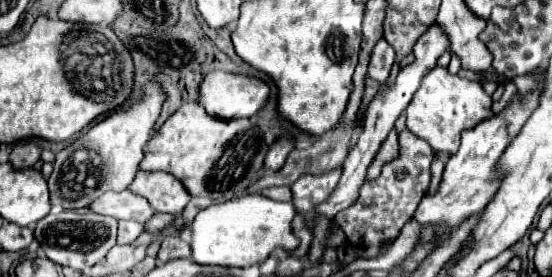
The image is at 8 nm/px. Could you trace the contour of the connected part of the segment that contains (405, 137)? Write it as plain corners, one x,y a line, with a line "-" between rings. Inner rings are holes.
403,130
399,134
399,156
383,164
379,178
365,180
355,204
335,216
335,222
343,228
347,242
353,246
357,258
379,256
383,246
391,244
399,236
401,228
413,218
415,208
429,190
433,158
435,152
431,146
413,136
409,130

